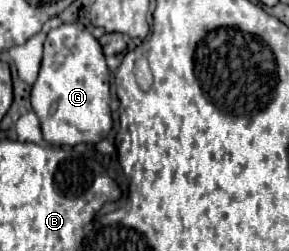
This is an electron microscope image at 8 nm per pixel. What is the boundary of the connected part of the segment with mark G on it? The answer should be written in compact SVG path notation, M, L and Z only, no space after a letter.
M63 23L47 33L43 61L31 89L31 107L41 121L43 139L49 145L99 143L111 127L109 69L99 41L81 23Z

